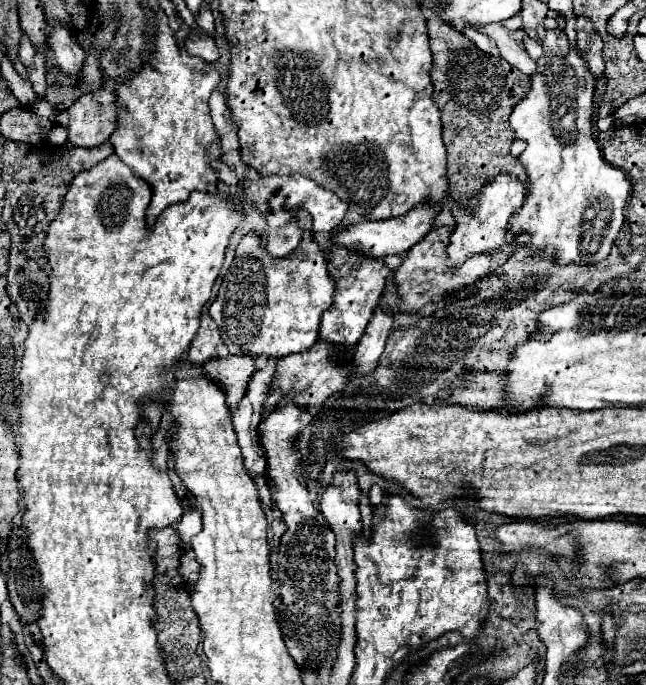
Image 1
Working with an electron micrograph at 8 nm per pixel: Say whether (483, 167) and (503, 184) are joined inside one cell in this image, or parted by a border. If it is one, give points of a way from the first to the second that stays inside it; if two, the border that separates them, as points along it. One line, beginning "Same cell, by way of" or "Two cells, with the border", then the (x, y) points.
Two cells, with the border (454, 201), (466, 205), (467, 210), (474, 215), (478, 204), (478, 191), (487, 186), (495, 176), (502, 173), (515, 176), (527, 188)

